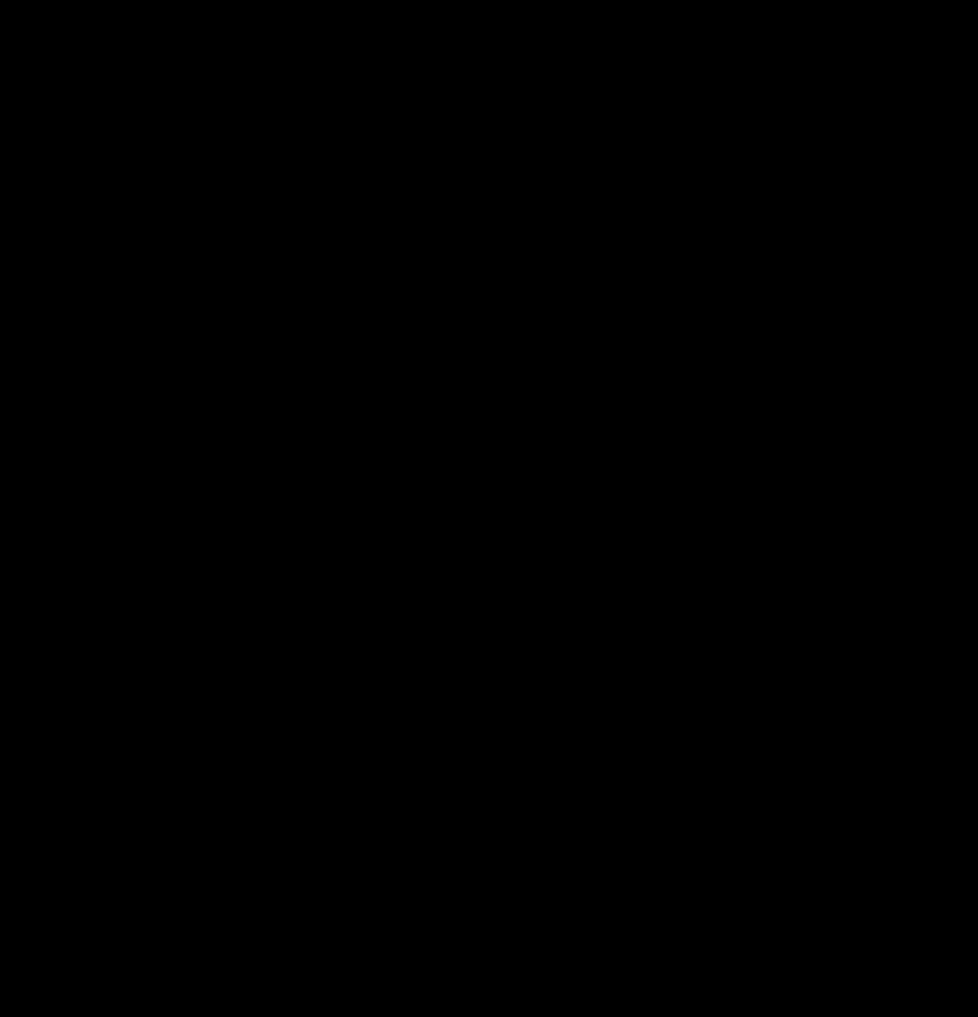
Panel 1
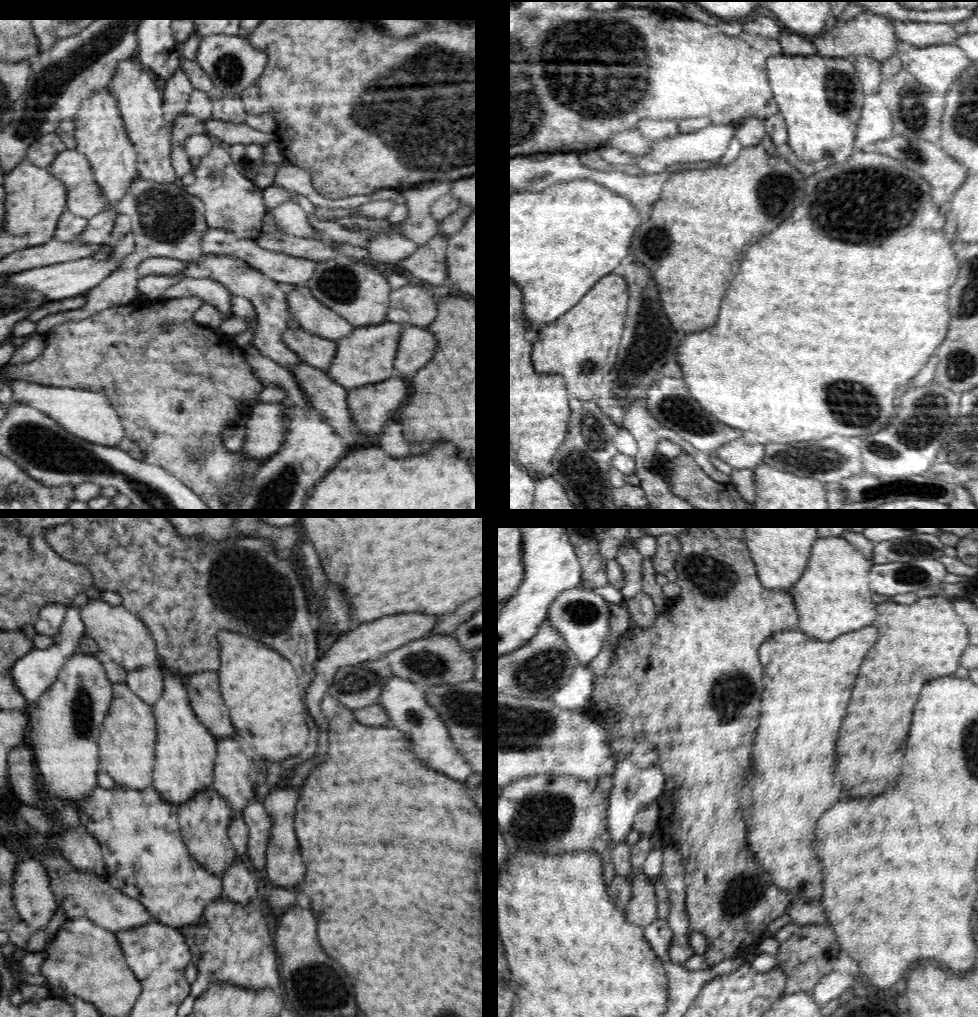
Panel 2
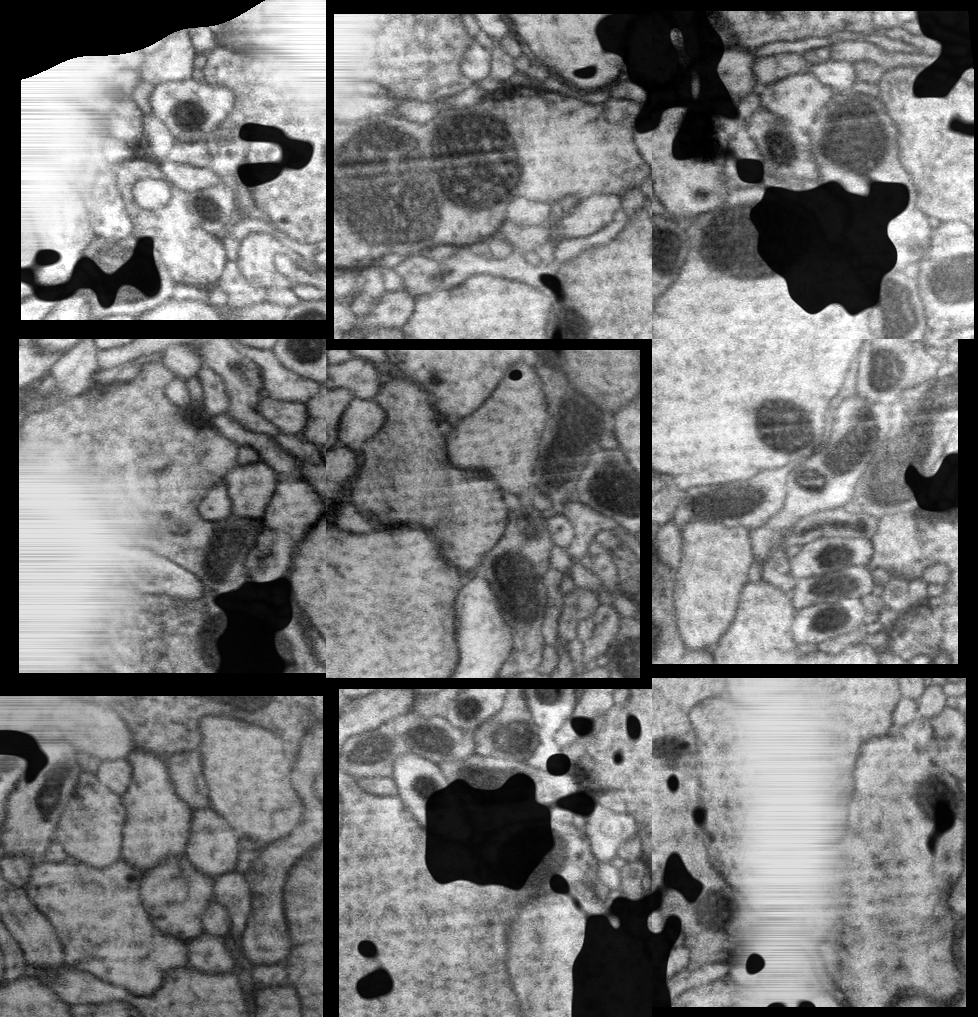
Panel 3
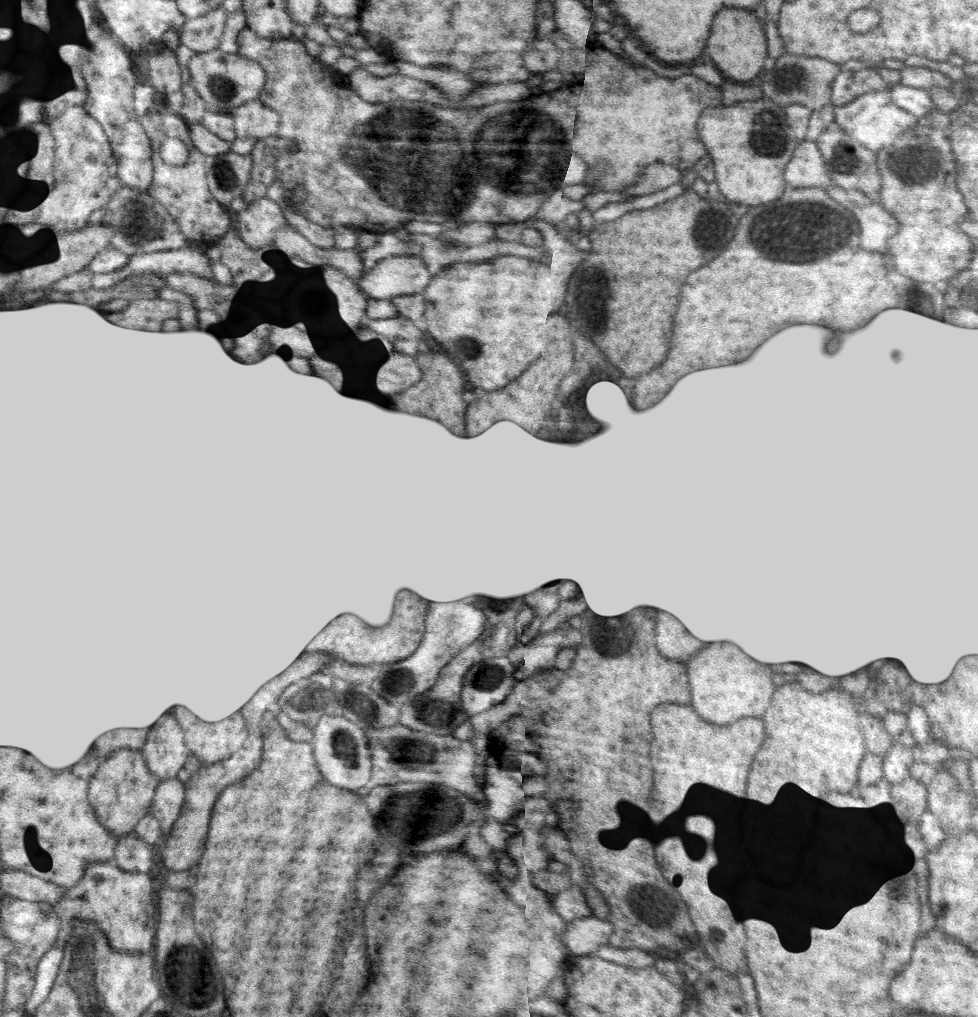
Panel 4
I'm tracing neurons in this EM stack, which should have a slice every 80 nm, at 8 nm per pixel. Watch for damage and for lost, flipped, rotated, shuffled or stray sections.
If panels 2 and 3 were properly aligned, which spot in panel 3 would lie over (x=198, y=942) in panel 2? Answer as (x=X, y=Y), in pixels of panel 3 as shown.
(x=163, y=1016)

